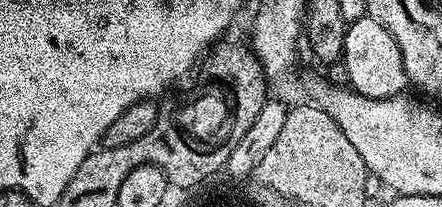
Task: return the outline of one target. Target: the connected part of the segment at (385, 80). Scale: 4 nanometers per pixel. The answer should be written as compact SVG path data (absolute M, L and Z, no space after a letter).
M365 16L346 26L346 35L343 40L341 60L348 64L349 87L357 94L363 94L369 98L392 98L403 93L407 89L406 69L400 48L384 28L374 18Z

